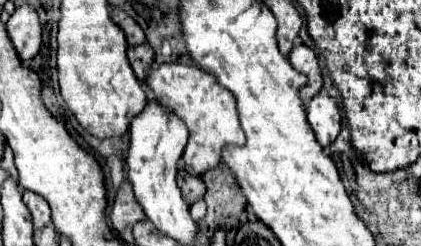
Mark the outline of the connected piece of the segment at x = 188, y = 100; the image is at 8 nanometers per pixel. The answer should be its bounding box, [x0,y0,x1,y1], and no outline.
[147,63,245,177]

